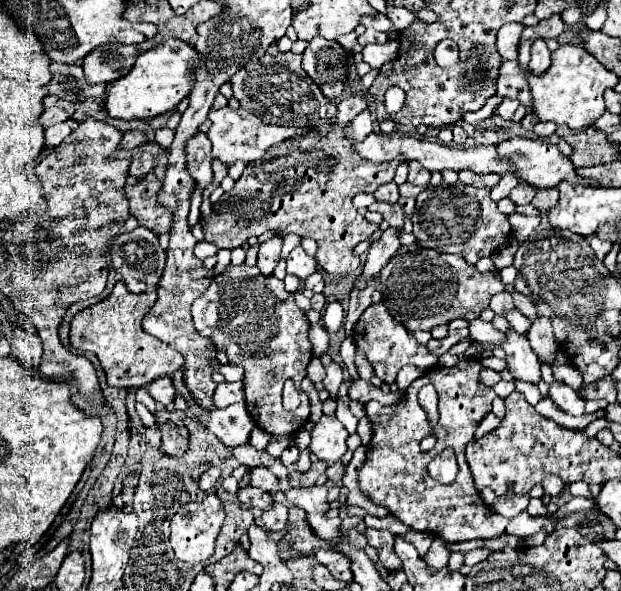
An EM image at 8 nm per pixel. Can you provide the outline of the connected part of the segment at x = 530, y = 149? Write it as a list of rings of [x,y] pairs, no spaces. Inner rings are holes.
[[[515,136],[515,138],[509,138],[509,140],[501,142],[501,144],[497,144],[497,152],[501,154],[499,158],[507,158],[507,162],[511,162],[511,172],[517,174],[519,180],[525,180],[531,186],[537,186],[537,188],[557,188],[561,182],[595,186],[595,182],[591,182],[589,178],[579,176],[579,172],[573,166],[571,158],[563,156],[555,144],[541,142],[541,140],[527,140],[527,138]]]

